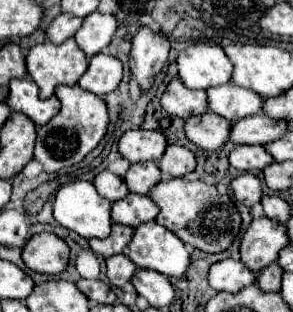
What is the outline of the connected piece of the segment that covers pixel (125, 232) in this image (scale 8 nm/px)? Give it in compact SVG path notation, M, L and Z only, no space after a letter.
M112 225L112 233L106 239L92 239L90 247L94 253L102 255L102 257L112 257L118 255L126 249L126 245L130 243L134 235L134 229L128 225Z

